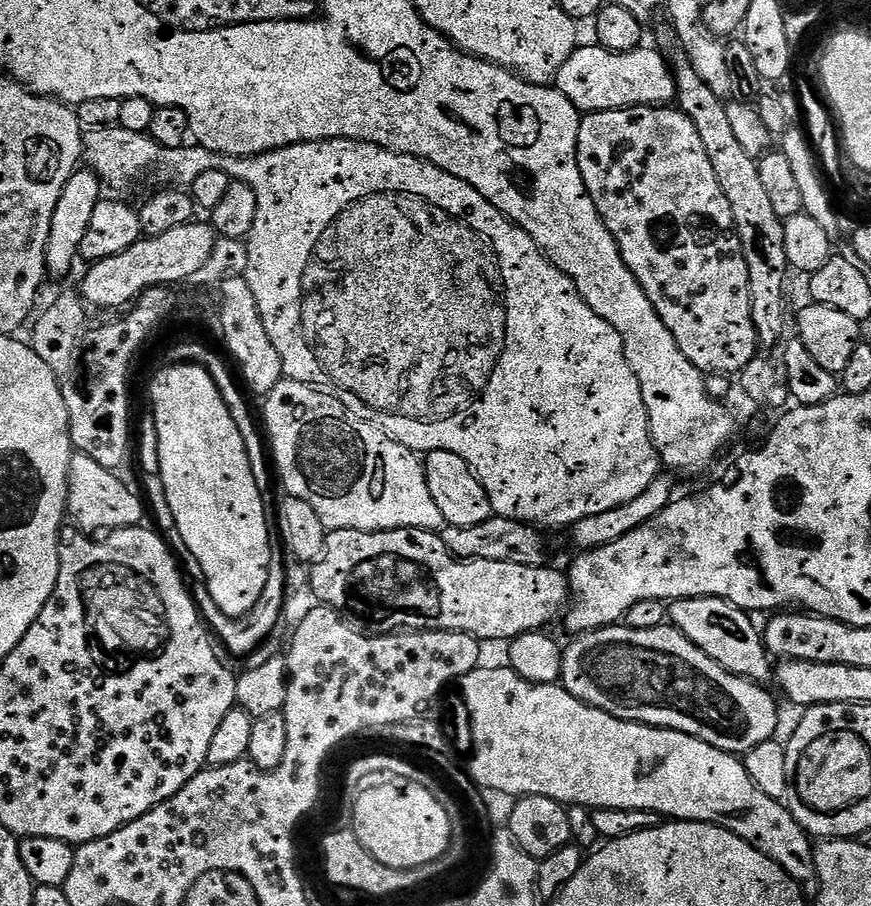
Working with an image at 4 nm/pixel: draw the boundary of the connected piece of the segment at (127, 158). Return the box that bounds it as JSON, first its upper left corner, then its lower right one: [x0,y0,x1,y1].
[84,126,226,188]

